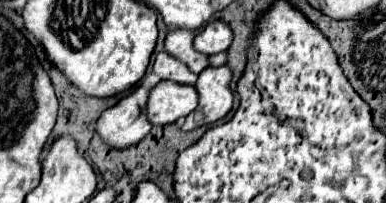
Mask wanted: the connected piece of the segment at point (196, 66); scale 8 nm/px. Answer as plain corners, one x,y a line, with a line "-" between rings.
187,29
169,31
165,37
165,51
181,59
193,73
201,73
207,67
207,55
199,55
199,51
193,49
193,33

